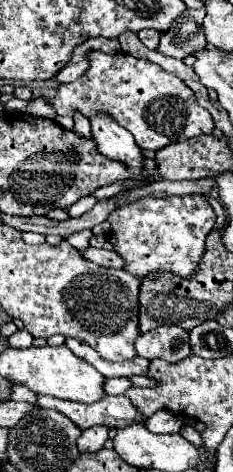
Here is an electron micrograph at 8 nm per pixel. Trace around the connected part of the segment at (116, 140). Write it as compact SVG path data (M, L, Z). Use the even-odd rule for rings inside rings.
M90 115L90 125L98 151L102 155L108 155L110 159L126 163L132 169L134 179L146 181L144 177L140 177L140 167L144 157L140 153L140 147L136 147L132 133L120 127L110 115Z

